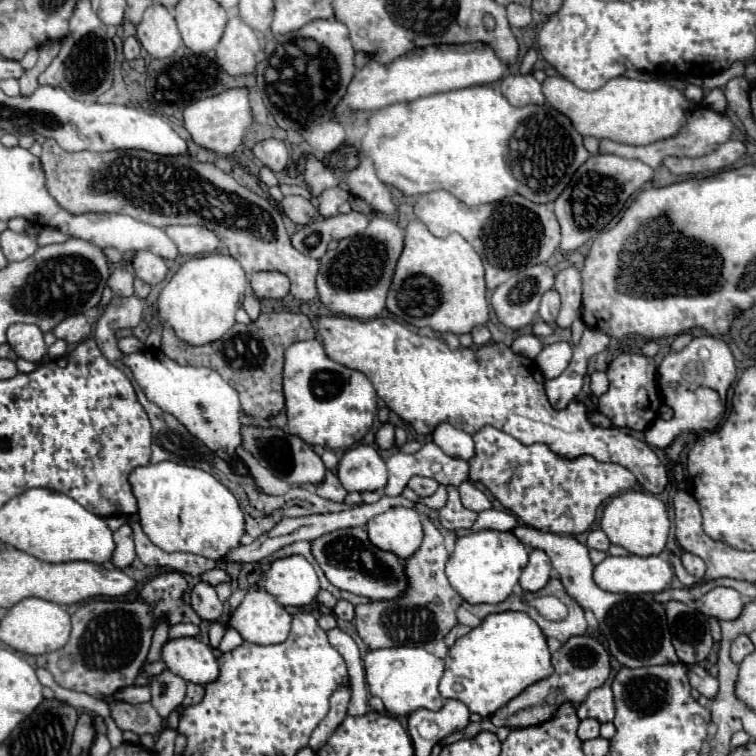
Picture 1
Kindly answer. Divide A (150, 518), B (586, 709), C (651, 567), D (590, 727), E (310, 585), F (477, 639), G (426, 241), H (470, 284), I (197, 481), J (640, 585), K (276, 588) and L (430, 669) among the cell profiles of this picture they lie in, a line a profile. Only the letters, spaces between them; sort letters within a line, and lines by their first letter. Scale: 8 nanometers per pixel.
A I
B
C J
D
E K
F
G H
L

